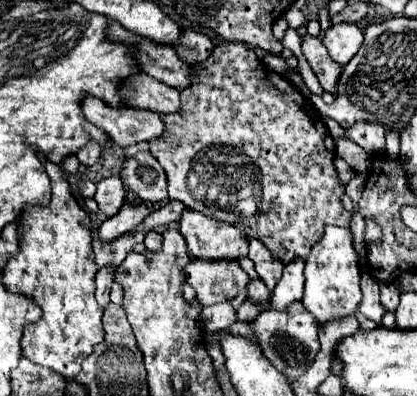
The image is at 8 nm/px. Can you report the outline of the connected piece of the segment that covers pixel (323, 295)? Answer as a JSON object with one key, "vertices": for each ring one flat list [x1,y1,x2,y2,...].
{"vertices":[[328,225,324,229,324,237,314,245,312,253,306,259,304,277,306,285,304,285,302,303,304,309,316,317,320,329,324,329,324,325,330,321,340,321,356,315,356,311,360,309,362,291,360,291,360,269,352,247,350,229,334,225]]}

